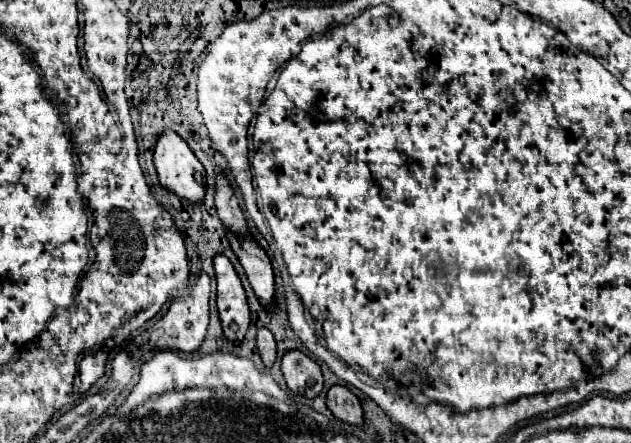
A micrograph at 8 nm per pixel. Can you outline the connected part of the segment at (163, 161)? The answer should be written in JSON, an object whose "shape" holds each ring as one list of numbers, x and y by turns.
{"shape":[[166,130,160,134,156,148,154,148,154,164,158,170,158,180,160,184,176,194,180,200,192,202,192,204,202,204,206,196,206,170,204,166,196,160,194,152,188,148,188,144,172,130]]}

